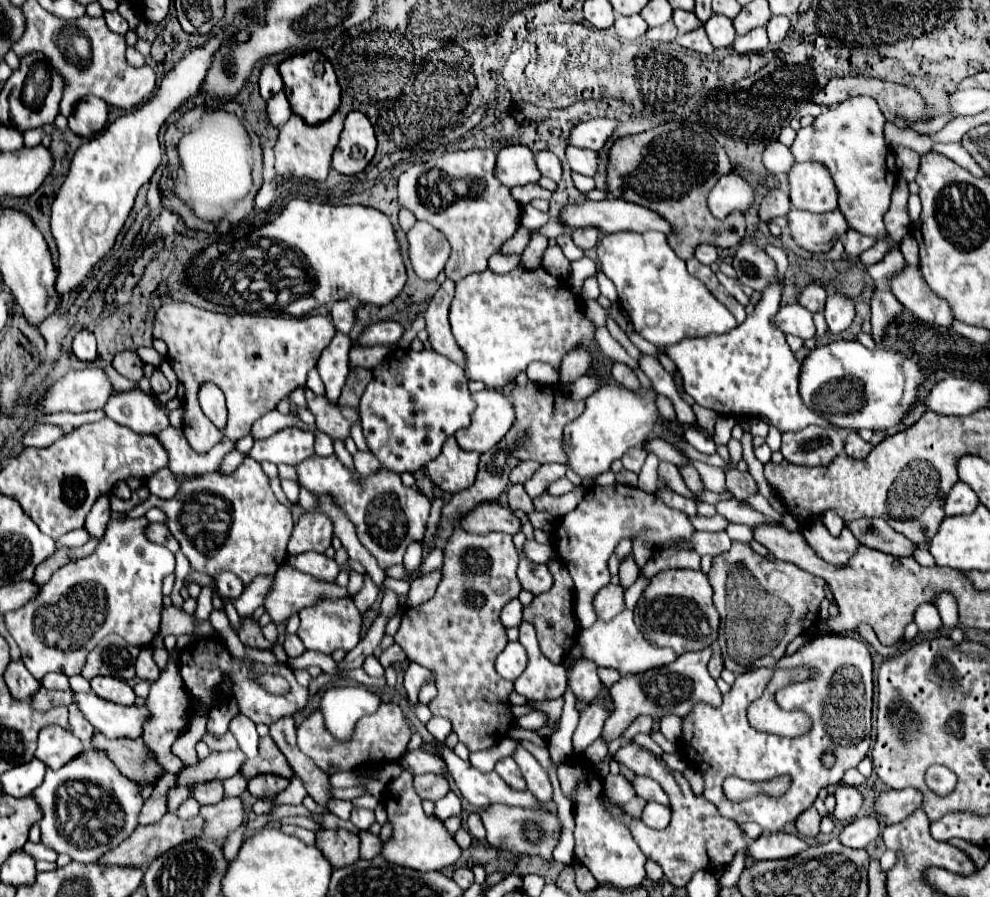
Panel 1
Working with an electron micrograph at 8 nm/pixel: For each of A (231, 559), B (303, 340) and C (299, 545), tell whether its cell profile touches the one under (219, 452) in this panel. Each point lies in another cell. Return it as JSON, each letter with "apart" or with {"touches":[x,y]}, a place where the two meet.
{"A":{"touches":[204,473]},"B":{"touches":[210,449]},"C":"apart"}

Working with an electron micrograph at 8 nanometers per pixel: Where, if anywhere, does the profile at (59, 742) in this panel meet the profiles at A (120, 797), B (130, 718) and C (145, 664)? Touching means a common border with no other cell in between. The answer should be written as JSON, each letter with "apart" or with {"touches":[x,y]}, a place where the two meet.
{"A":{"touches":[66,762]},"B":"apart","C":"apart"}

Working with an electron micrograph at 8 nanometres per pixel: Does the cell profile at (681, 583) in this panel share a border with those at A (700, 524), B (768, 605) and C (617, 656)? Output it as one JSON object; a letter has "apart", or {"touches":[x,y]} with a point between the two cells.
{"A":"apart","B":{"touches":[714,606]},"C":{"touches":[647,640]}}

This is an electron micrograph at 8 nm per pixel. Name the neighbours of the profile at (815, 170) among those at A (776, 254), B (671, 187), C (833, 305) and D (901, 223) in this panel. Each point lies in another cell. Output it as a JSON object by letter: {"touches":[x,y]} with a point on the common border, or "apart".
{"A":"apart","B":"apart","C":"apart","D":"apart"}

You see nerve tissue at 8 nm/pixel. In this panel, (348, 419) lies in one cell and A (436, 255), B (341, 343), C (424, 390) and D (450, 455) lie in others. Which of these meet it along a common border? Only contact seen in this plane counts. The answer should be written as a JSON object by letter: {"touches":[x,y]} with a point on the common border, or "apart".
{"A":"apart","B":{"touches":[328,401]},"C":{"touches":[359,415]},"D":"apart"}

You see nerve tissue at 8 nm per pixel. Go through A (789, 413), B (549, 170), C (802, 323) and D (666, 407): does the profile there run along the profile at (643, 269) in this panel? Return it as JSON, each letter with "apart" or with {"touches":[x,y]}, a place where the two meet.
{"A":{"touches":[701,335]},"B":"apart","C":"apart","D":"apart"}

